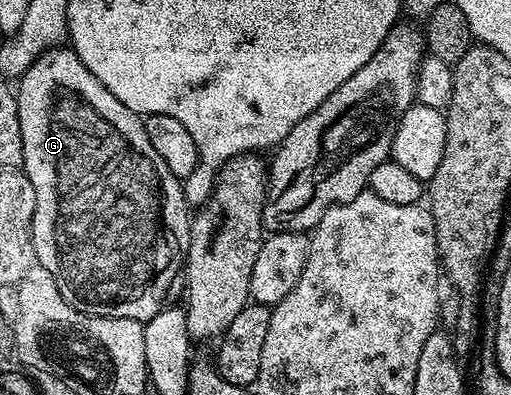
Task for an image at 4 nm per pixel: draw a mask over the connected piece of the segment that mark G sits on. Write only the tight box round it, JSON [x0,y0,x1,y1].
[17,48,191,322]

